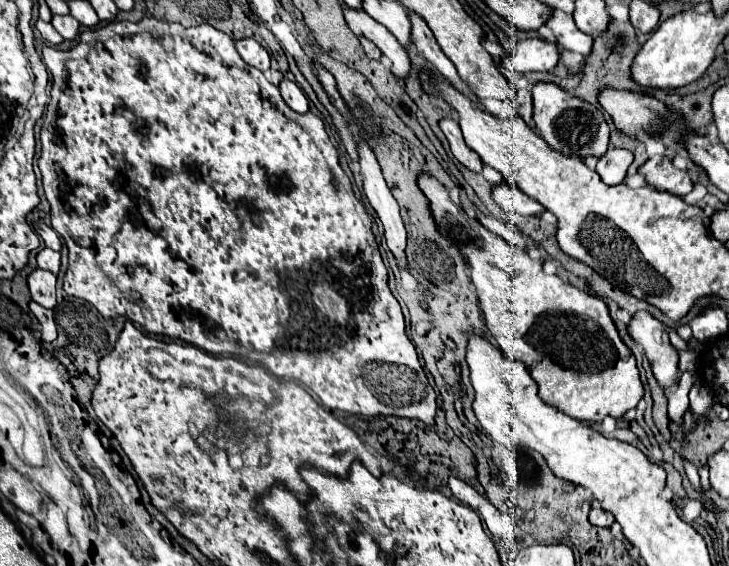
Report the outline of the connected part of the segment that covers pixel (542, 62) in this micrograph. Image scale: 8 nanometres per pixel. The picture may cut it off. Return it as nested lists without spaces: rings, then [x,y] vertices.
[[[540,38],[520,40],[510,56],[504,58],[504,64],[516,72],[550,72],[560,60],[558,46],[544,42]]]

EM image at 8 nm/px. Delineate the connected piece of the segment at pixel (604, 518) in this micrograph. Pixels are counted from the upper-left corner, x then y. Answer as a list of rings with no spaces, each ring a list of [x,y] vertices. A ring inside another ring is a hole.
[[[594,504],[592,510],[590,510],[590,522],[596,524],[596,526],[602,526],[602,528],[610,528],[612,522],[614,522],[614,518],[606,510],[602,510],[598,504]]]

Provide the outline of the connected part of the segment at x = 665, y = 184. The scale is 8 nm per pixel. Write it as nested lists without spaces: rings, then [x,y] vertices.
[[[652,156],[646,164],[638,168],[638,172],[644,176],[648,186],[654,186],[656,190],[666,190],[676,196],[686,196],[694,188],[688,172],[674,168],[668,156]]]

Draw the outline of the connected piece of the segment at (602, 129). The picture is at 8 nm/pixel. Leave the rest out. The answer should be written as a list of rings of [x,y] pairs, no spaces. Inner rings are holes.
[[[538,82],[532,88],[532,98],[534,98],[534,124],[540,136],[558,152],[566,156],[600,156],[608,150],[608,134],[610,128],[602,116],[602,112],[576,98],[570,96],[566,90],[558,88],[556,84],[550,82]]]

